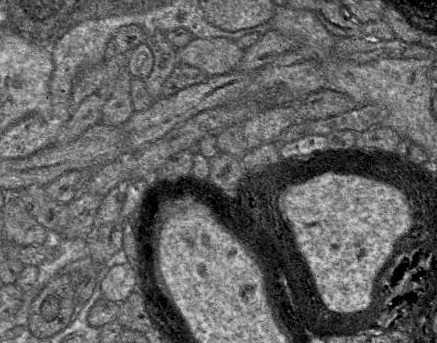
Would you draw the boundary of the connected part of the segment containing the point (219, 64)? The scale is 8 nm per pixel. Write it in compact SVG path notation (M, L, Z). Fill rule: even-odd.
M193 38L185 47L177 50L177 64L195 67L208 77L225 75L238 69L244 50L239 48L235 41L227 38Z

